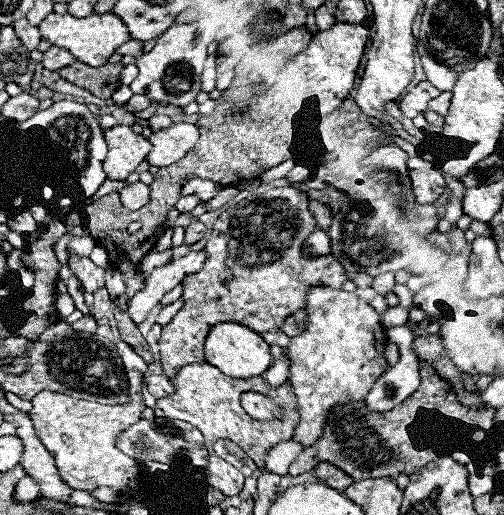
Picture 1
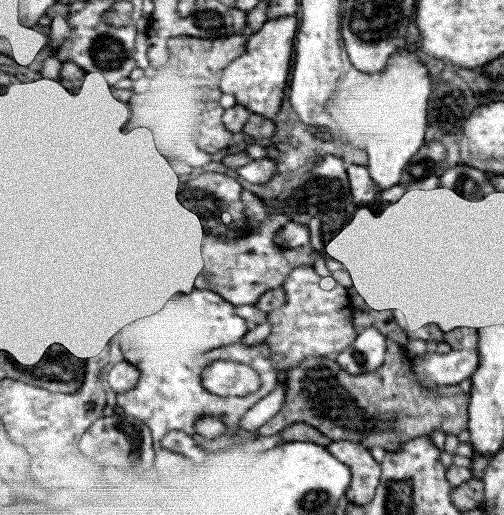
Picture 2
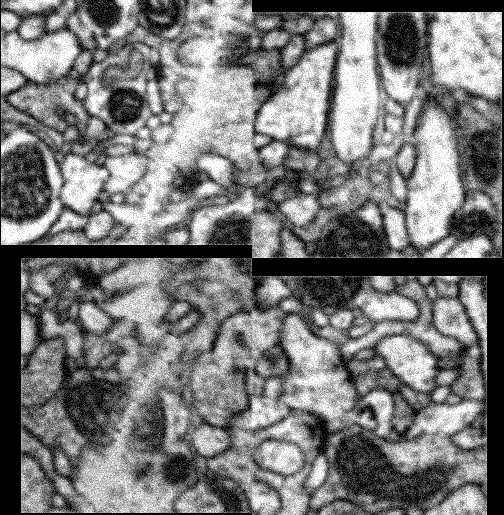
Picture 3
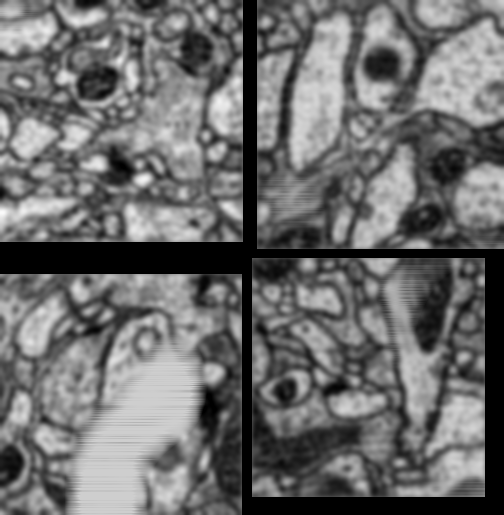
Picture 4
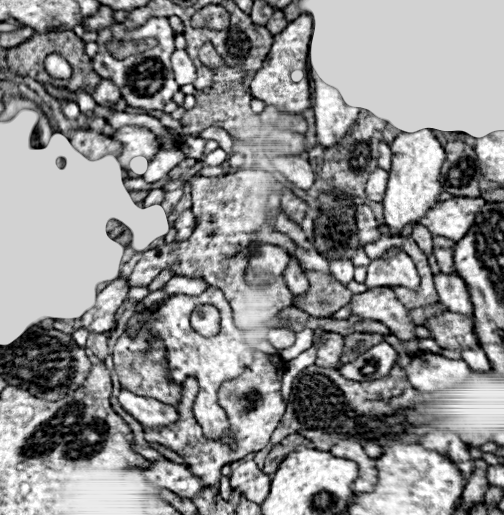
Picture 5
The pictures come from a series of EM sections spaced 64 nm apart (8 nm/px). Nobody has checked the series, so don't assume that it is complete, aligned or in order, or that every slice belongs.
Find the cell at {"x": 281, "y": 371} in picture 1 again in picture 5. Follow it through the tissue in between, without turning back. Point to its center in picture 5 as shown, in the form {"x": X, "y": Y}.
{"x": 281, "y": 339}

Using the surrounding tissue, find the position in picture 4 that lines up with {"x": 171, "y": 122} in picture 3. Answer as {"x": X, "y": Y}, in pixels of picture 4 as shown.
{"x": 136, "y": 103}

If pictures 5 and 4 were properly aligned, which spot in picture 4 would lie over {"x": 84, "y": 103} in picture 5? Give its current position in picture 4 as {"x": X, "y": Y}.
{"x": 39, "y": 102}

